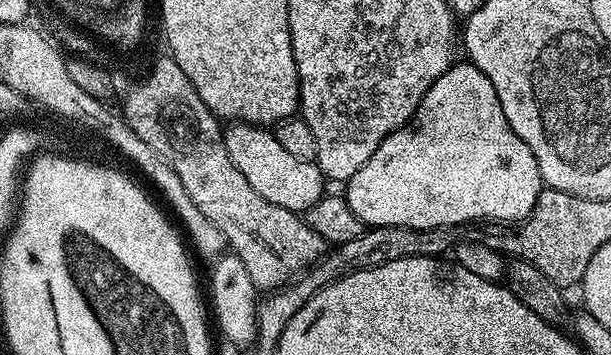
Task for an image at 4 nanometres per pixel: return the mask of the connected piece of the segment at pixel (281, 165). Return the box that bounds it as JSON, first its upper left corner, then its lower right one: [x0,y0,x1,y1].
[224,122,324,214]

